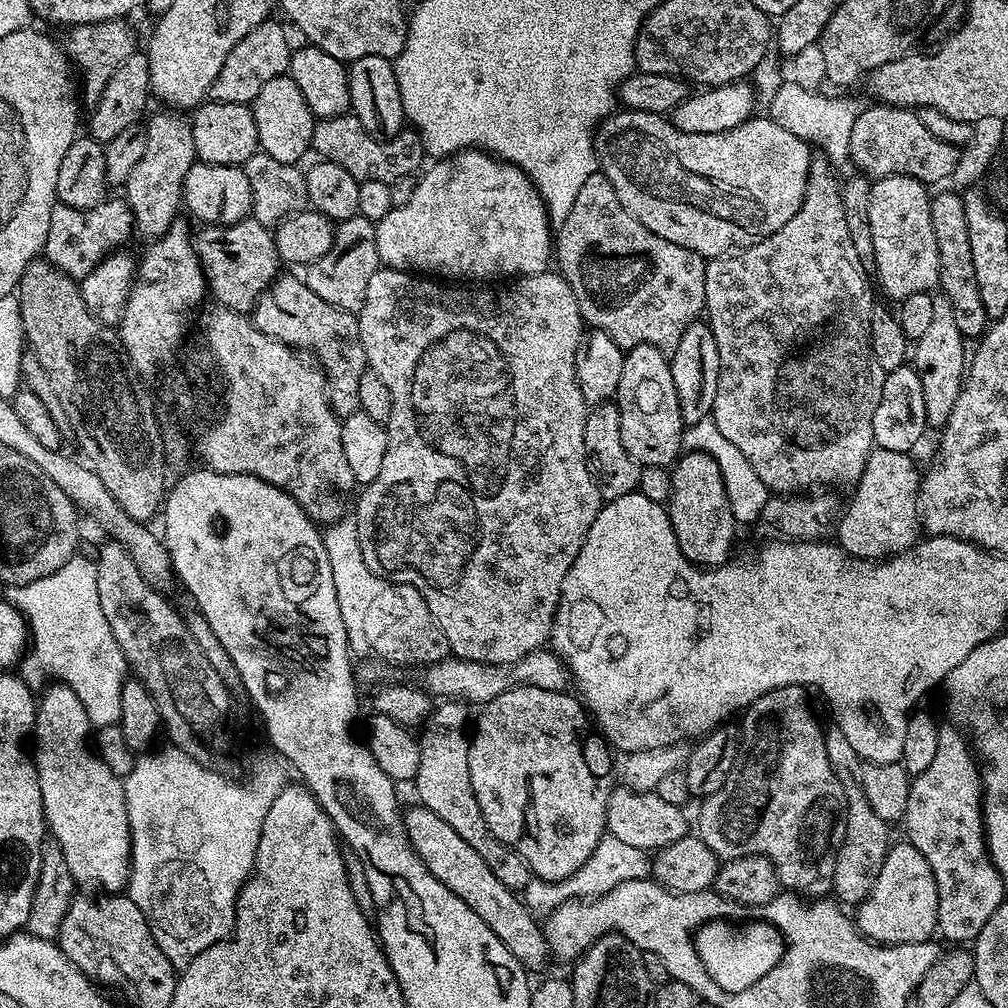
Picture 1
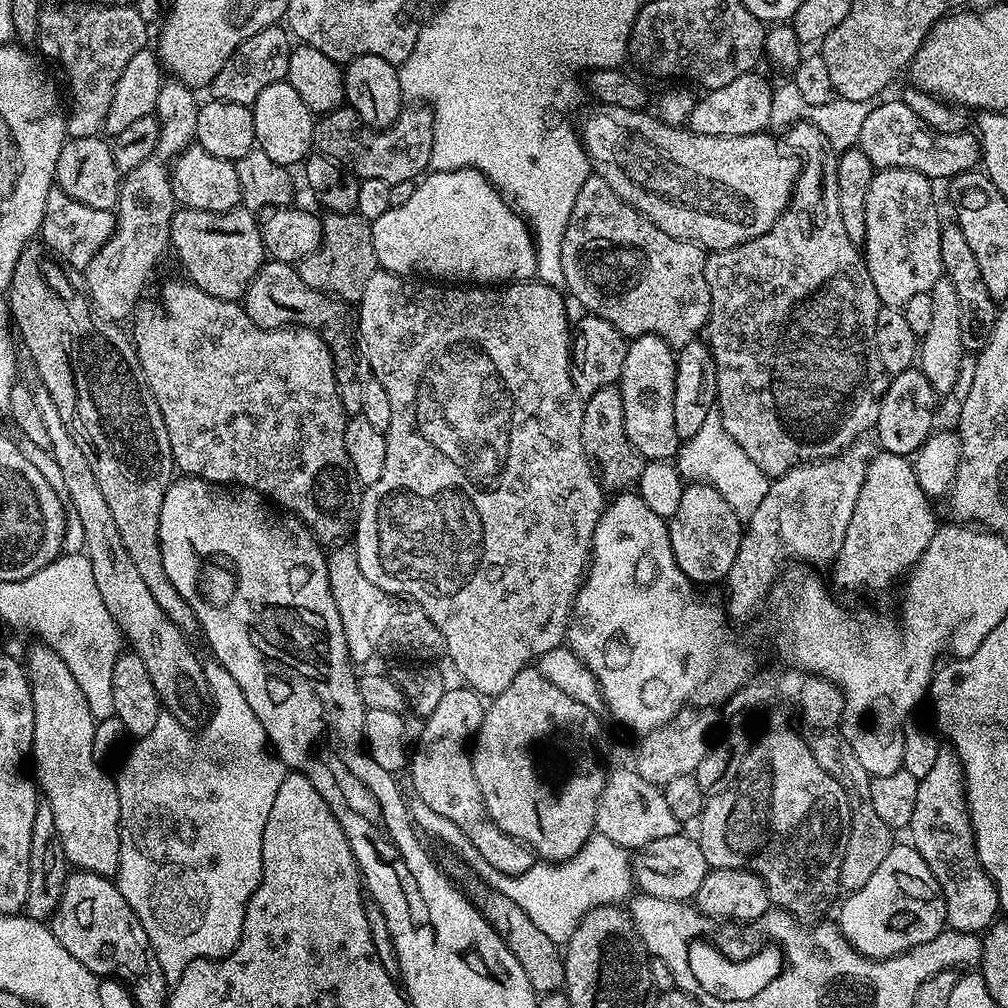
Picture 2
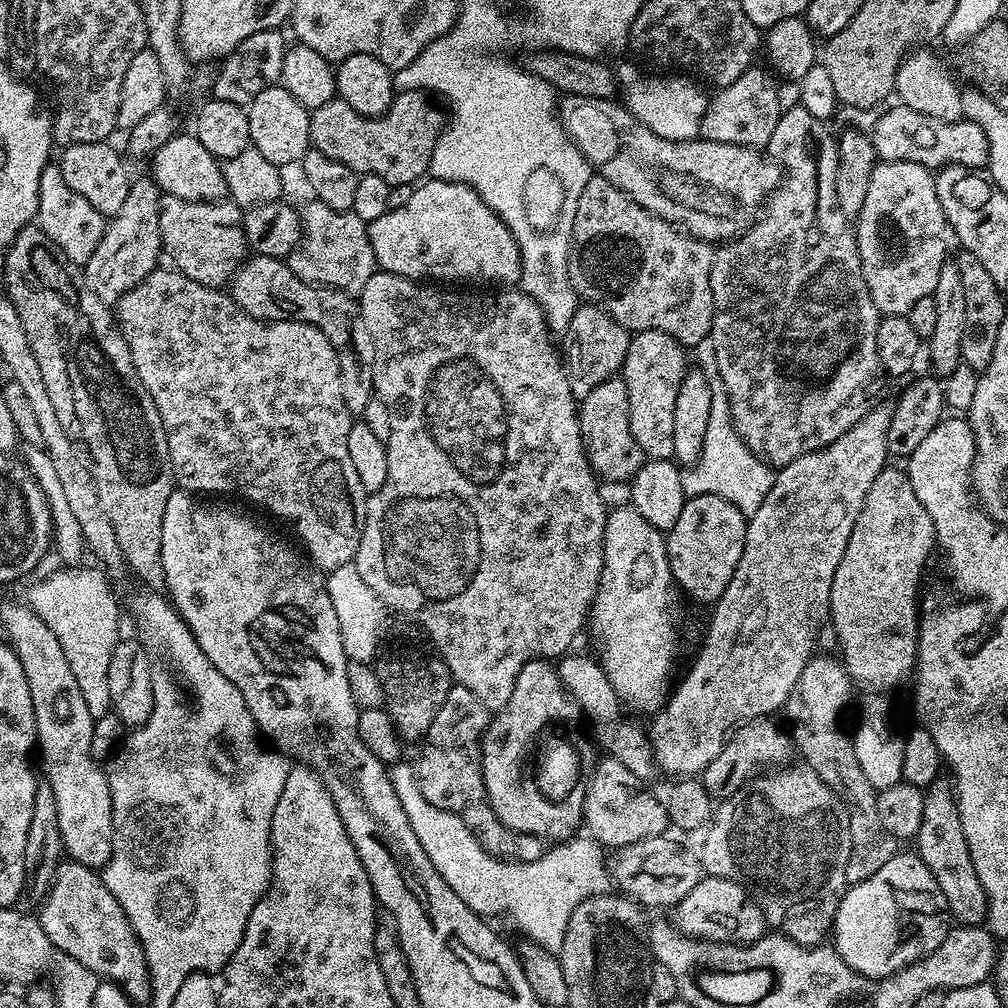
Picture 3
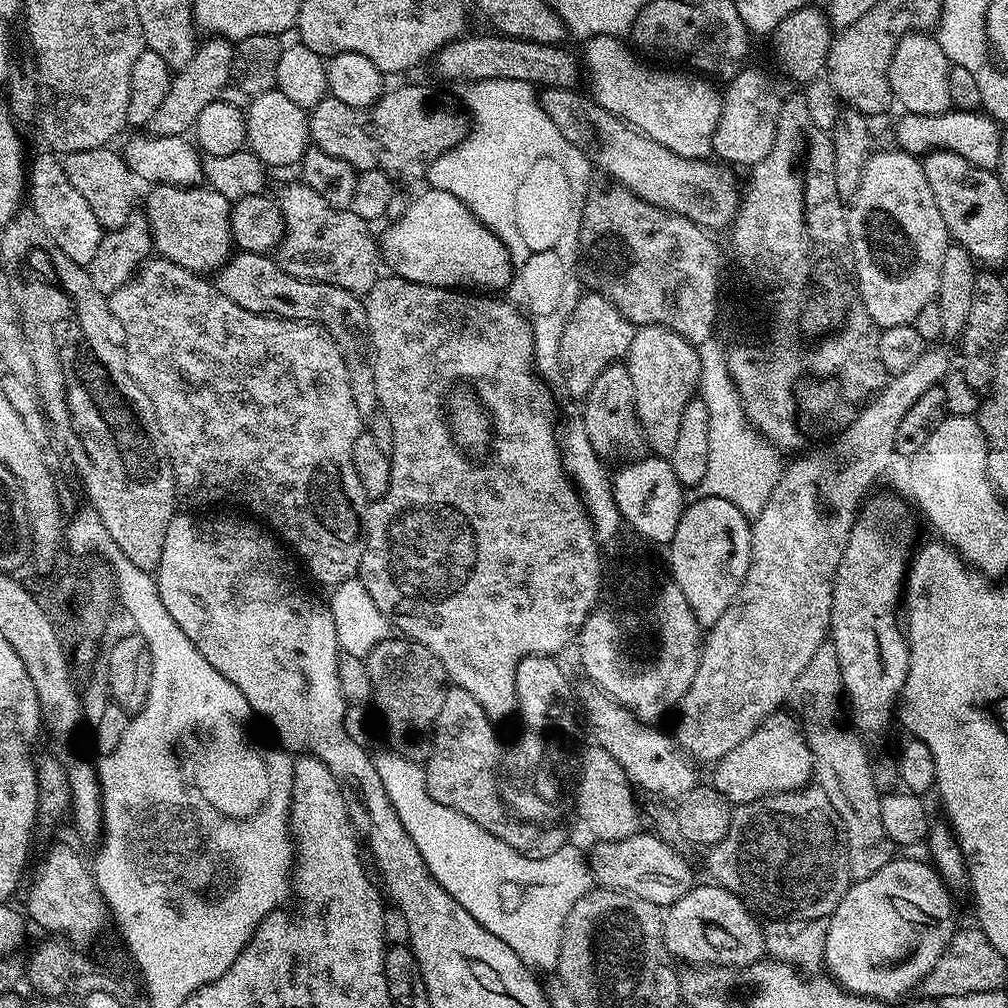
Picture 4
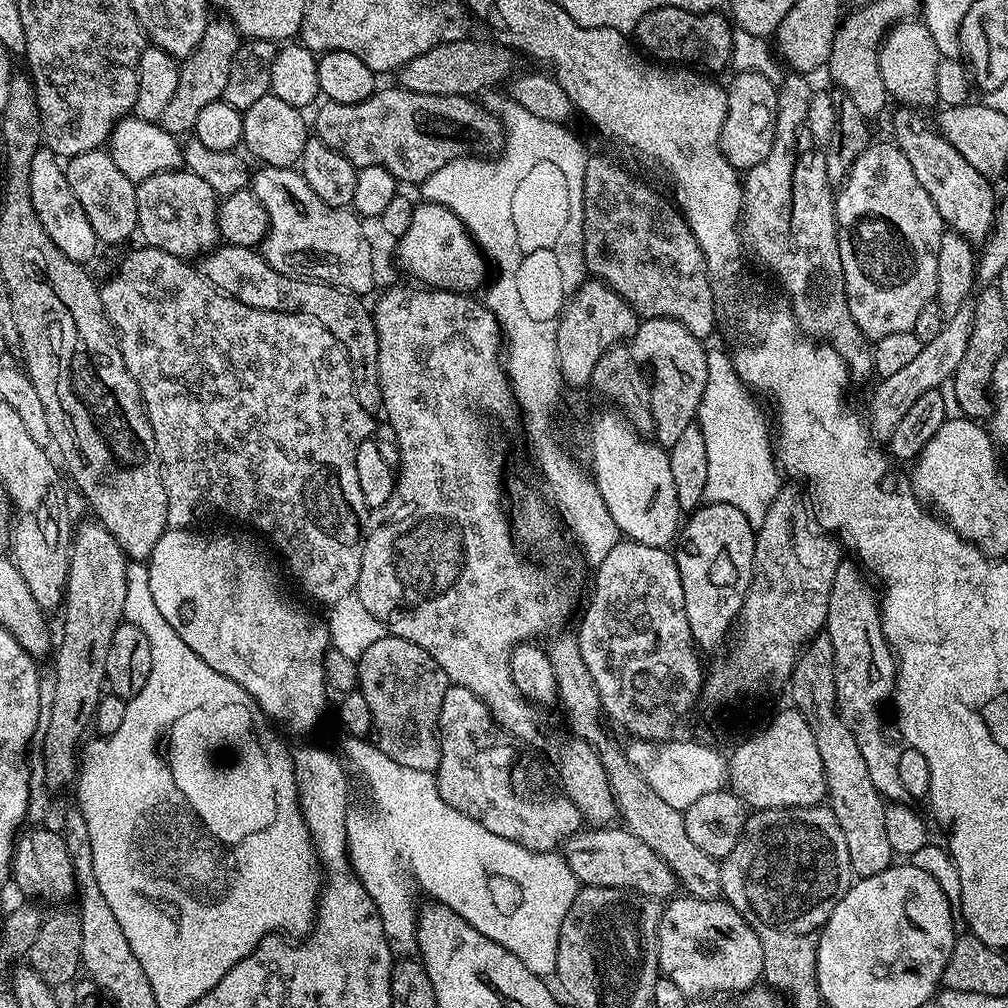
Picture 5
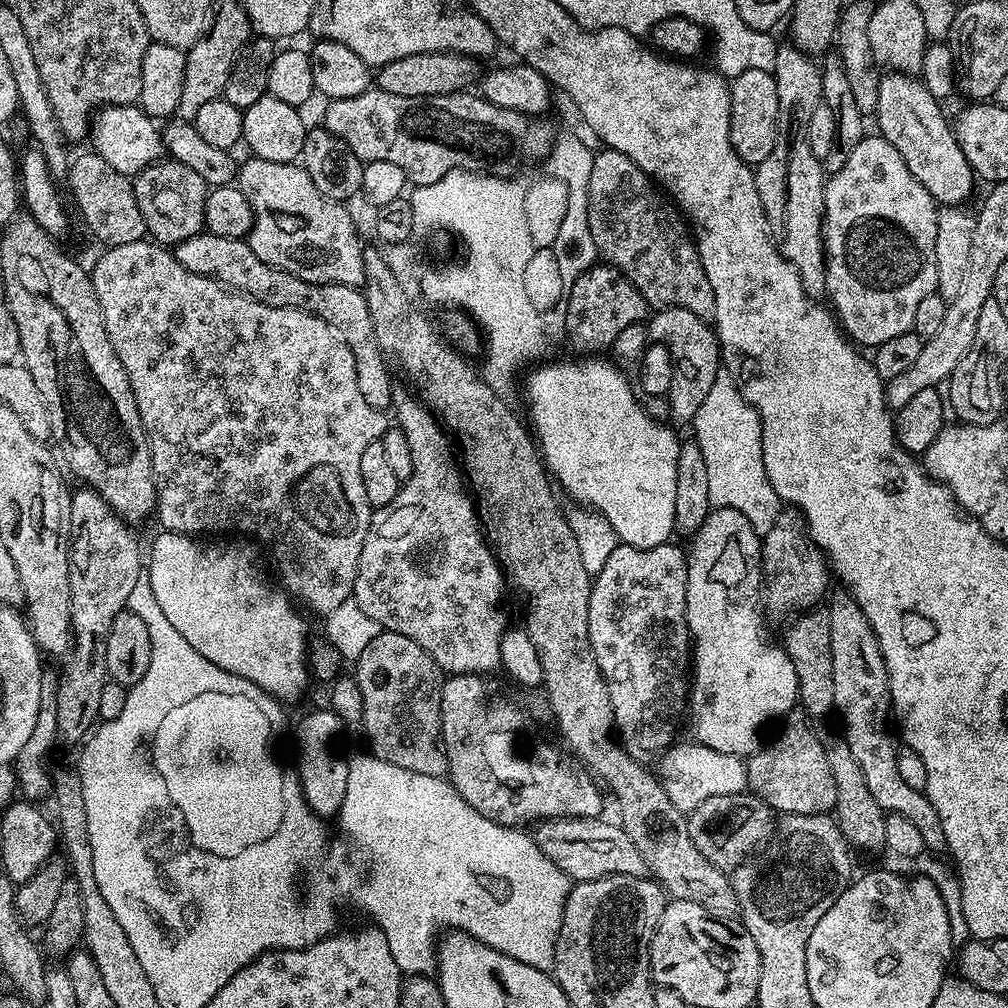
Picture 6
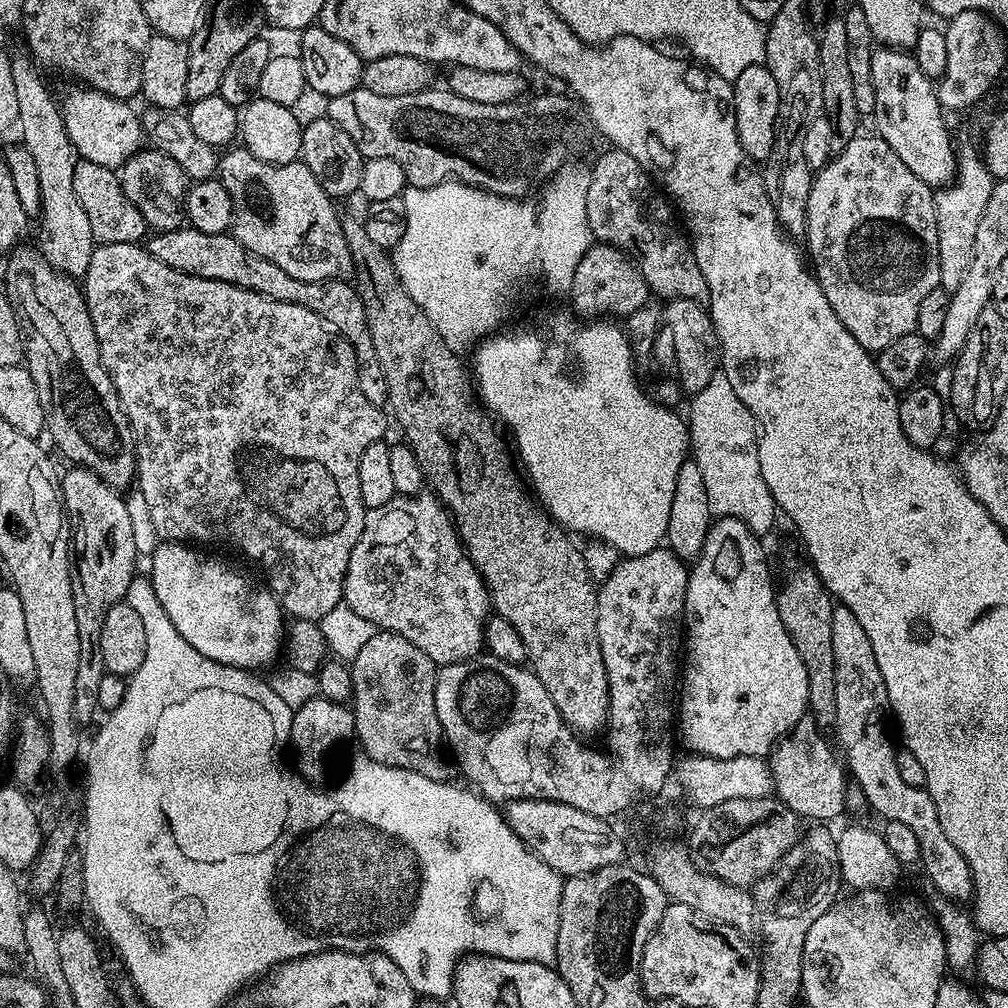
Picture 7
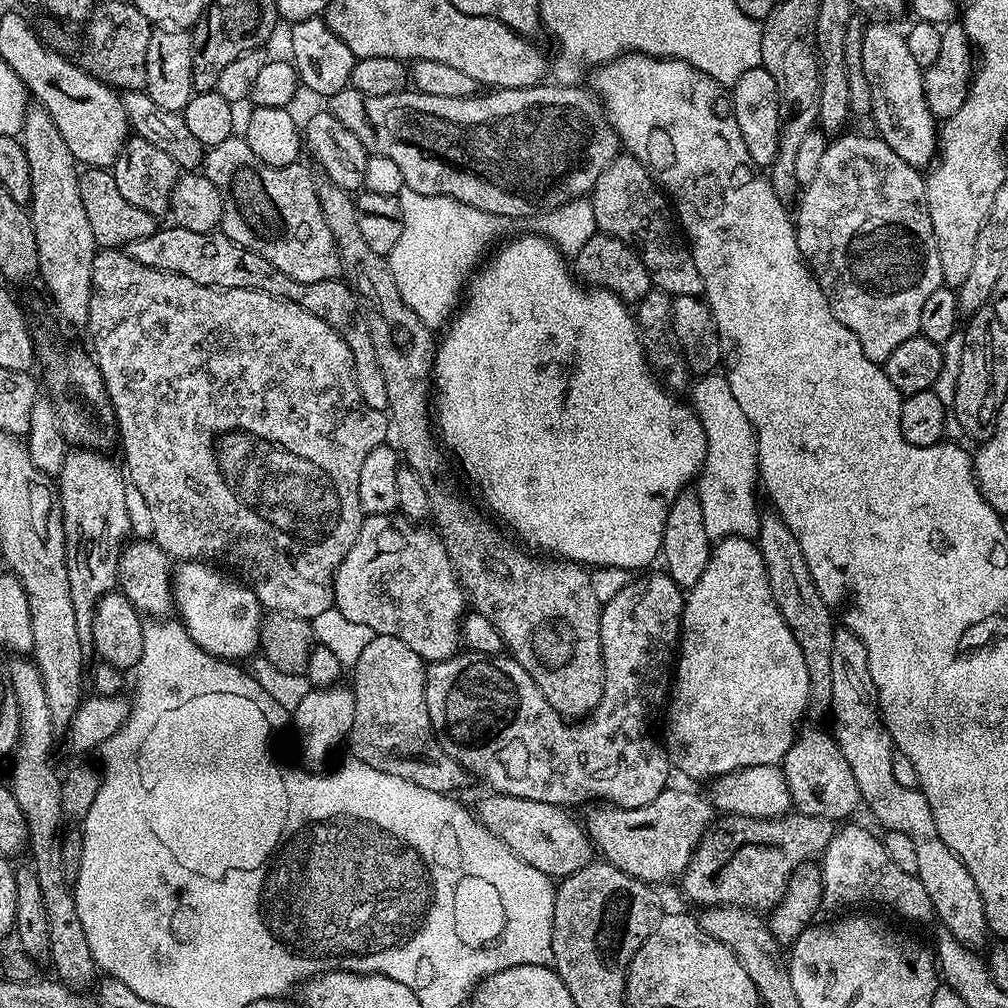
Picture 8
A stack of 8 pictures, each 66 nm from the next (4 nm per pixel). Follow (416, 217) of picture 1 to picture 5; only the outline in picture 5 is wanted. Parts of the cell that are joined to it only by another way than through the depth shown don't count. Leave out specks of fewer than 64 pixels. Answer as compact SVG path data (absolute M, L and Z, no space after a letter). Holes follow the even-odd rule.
M417 203L412 209L410 226L406 226L404 233L398 237L398 244L401 266L408 268L410 275L417 276L421 285L443 288L446 292L472 294L477 291L475 288L480 283L485 283L484 275L489 265L484 253L464 223L446 206Z

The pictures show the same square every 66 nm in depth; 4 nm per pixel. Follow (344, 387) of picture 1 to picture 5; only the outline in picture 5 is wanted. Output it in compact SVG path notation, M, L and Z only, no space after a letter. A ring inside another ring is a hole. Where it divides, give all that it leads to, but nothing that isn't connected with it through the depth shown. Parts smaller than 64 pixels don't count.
M221 243L207 253L199 261L198 271L220 292L225 292L246 306L307 316L326 326L326 330L338 338L352 363L354 394L362 410L376 414L383 409L382 382L378 374L378 330L372 317L373 309L369 305L367 308L365 301L356 293L347 292L345 288L335 288L332 284L323 284L320 280L287 276L271 268L259 251L226 243Z

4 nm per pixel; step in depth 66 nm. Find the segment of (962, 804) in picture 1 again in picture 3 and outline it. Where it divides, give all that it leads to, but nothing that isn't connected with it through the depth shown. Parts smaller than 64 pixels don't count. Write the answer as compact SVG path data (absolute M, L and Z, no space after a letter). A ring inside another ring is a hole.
M947 779L937 780L925 791L922 824L918 826L914 848L922 862L926 862L930 874L934 874L934 882L938 882L942 898L946 898L951 919L960 926L983 925L988 918L988 899L982 890L982 882L978 882L974 862L970 862L970 846L966 846L966 834L962 834L956 793Z

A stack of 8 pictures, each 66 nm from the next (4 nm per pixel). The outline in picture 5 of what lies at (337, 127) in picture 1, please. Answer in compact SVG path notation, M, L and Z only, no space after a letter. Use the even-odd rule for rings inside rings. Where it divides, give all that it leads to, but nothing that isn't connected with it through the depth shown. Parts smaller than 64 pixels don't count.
M399 86L383 88L357 104L333 100L321 103L315 109L315 139L326 142L330 150L338 150L338 154L345 156L358 170L366 166L382 166L390 170L390 174L394 174L397 181L404 183L405 180L412 186L418 186L426 178L430 178L434 170L442 170L444 164L456 160L459 156L492 158L503 152L505 135L500 117L488 111L483 103L475 104L477 101L467 96L414 94Z

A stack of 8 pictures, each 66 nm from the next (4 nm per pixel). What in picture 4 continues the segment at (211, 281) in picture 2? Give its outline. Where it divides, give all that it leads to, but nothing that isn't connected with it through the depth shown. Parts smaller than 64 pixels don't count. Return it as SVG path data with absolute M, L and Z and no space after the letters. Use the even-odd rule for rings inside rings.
M158 184L147 190L148 201L142 208L142 215L147 218L152 231L152 247L157 257L174 262L197 274L212 274L227 262L229 256L233 255L234 245L230 230L233 201L227 200L222 194L207 186L179 188L173 184Z

